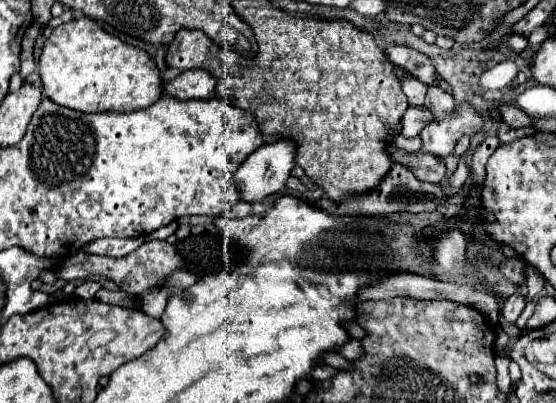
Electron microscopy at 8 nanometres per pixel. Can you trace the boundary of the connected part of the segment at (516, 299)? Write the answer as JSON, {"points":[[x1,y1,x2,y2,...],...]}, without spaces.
{"points":[[515,293,513,297,505,299,505,303,501,307,501,315,503,315,503,319,507,323,515,323,517,317,519,317,519,313,523,311,523,307,525,307,525,297,521,293]]}

